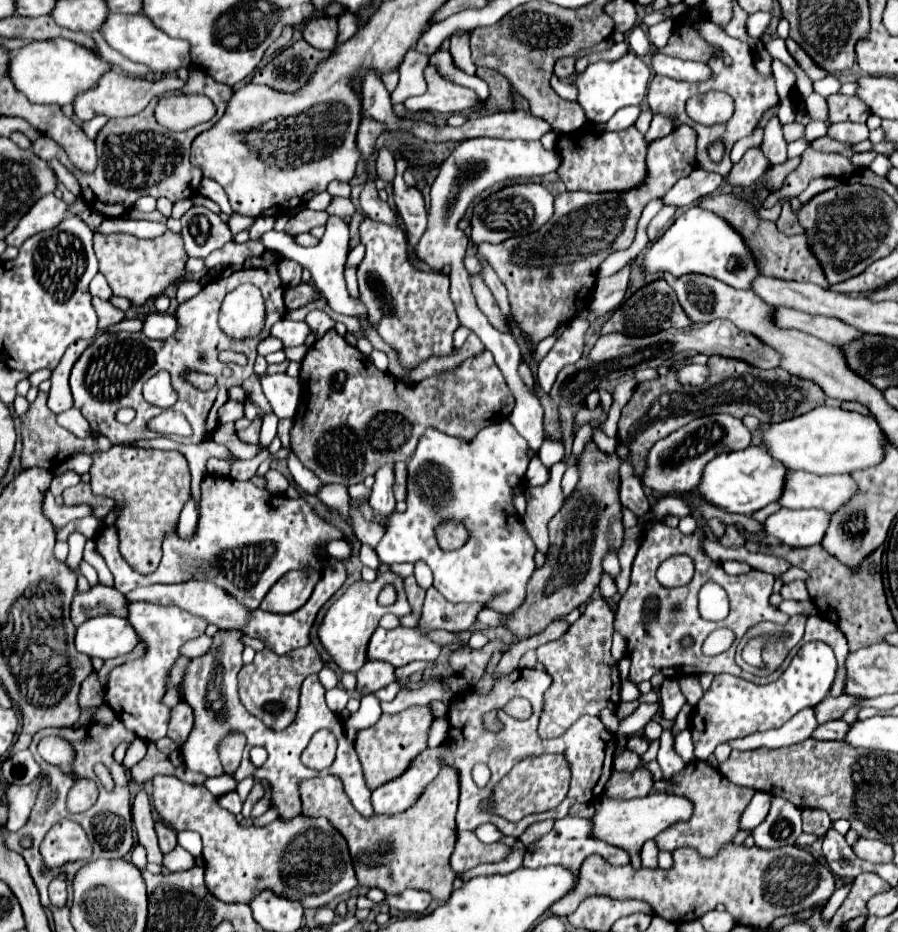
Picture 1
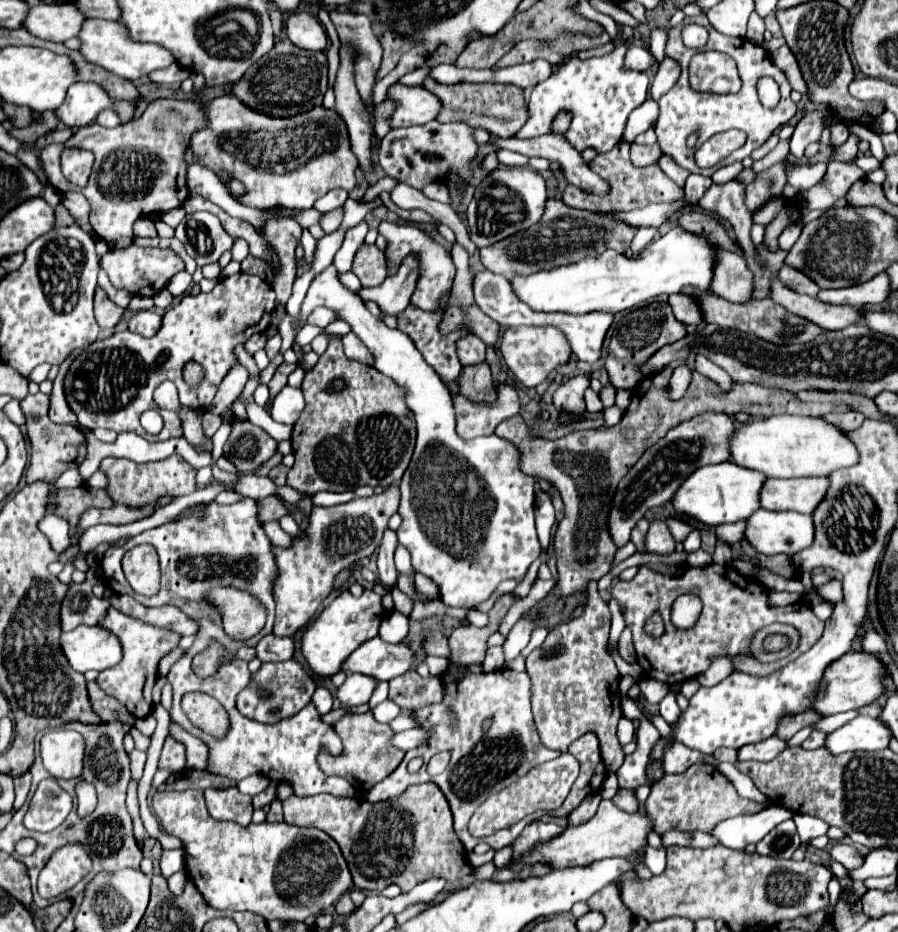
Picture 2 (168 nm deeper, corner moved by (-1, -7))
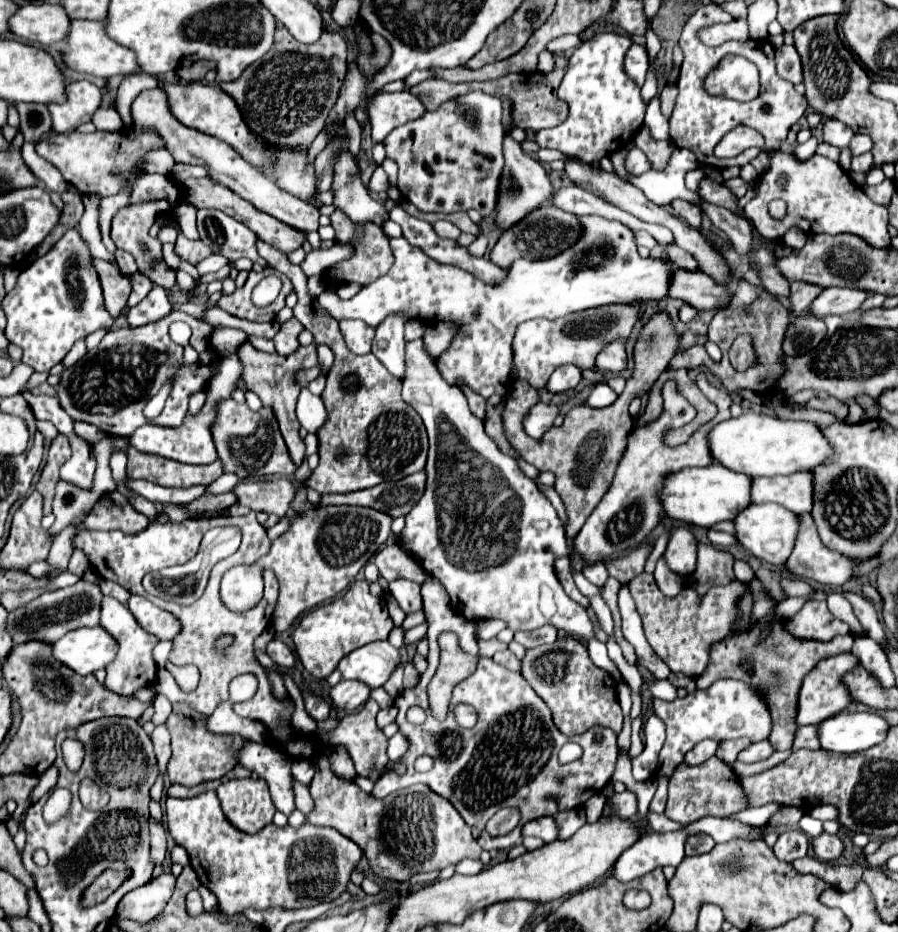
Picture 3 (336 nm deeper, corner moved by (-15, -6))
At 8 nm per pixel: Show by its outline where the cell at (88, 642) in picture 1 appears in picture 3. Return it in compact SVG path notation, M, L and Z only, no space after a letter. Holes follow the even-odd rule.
M77 628L53 644L53 658L73 672L87 676L115 658L115 640L101 628Z

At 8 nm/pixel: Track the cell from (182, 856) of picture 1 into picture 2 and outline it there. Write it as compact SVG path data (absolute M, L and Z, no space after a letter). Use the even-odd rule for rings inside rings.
M183 871L173 873L173 875L167 879L167 883L169 883L169 889L173 891L173 895L179 895L179 893L183 891L183 885L185 885L185 873L183 873Z

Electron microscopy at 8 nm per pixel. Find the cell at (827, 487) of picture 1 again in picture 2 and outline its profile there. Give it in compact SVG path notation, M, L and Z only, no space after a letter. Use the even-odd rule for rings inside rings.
M767 479L761 507L769 511L797 511L813 515L829 491L829 479Z

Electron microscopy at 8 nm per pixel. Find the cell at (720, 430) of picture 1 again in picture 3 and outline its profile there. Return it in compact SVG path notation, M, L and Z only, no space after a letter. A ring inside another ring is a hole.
M699 374L695 382L697 382L697 388L719 408L717 416L711 422L699 426L685 444L675 446L675 448L665 446L663 430L681 426L679 412L695 412L693 406L681 394L677 394L671 384L665 386L663 414L655 422L649 422L639 428L635 426L629 432L625 454L619 460L619 466L615 470L615 478L613 478L609 490L605 492L605 496L597 504L597 508L591 512L591 516L583 524L581 532L573 538L573 550L577 550L577 554L583 558L583 562L595 564L613 554L627 552L627 550L631 550L631 546L639 546L639 542L643 542L643 538L647 538L651 534L651 530L655 530L655 526L659 524L657 492L661 490L663 478L667 474L673 474L675 470L683 470L687 466L711 464L711 454L707 454L707 430L711 430L711 426L715 426L717 422L731 418L731 412L729 412L731 396L725 388L711 386L703 374Z

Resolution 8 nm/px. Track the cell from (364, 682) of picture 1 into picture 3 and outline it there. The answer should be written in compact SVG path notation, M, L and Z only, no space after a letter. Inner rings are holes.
M339 682L337 686L331 688L329 698L335 708L343 708L347 712L355 710L359 704L369 700L369 692L365 686L359 686L359 682Z

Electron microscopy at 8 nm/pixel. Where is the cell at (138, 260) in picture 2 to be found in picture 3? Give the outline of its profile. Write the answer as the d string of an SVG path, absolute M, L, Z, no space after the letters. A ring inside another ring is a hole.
M211 254L209 258L205 258L203 262L199 262L197 264L197 270L199 270L199 274L203 276L203 274L209 274L209 272L217 272L219 268L223 268L223 266L227 266L227 258L223 258L221 254Z

